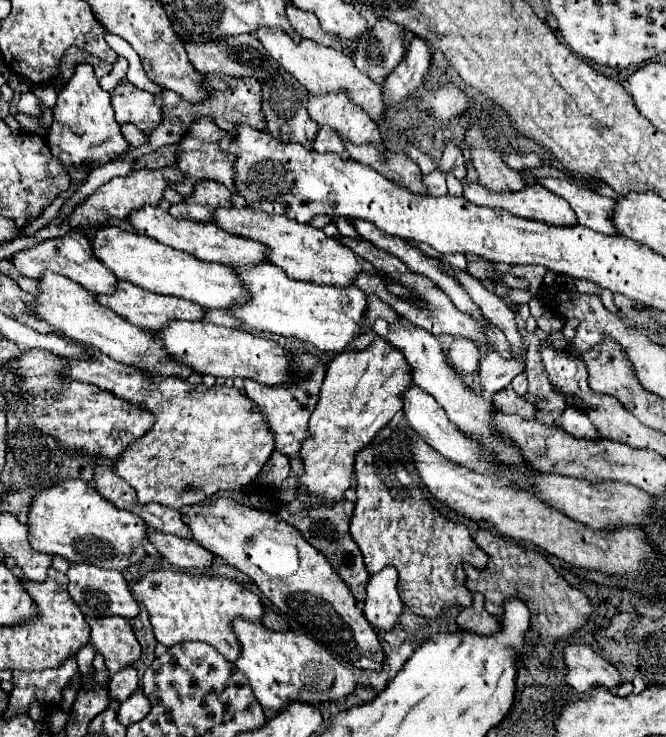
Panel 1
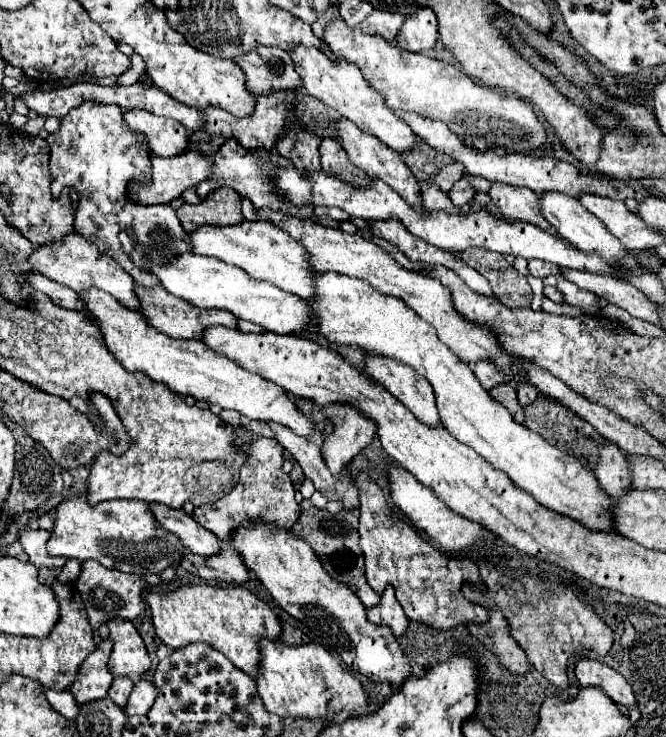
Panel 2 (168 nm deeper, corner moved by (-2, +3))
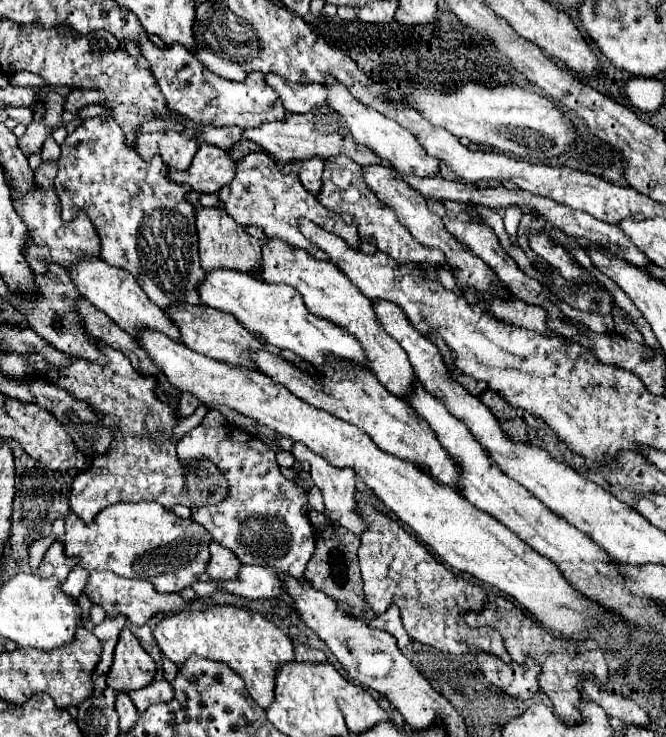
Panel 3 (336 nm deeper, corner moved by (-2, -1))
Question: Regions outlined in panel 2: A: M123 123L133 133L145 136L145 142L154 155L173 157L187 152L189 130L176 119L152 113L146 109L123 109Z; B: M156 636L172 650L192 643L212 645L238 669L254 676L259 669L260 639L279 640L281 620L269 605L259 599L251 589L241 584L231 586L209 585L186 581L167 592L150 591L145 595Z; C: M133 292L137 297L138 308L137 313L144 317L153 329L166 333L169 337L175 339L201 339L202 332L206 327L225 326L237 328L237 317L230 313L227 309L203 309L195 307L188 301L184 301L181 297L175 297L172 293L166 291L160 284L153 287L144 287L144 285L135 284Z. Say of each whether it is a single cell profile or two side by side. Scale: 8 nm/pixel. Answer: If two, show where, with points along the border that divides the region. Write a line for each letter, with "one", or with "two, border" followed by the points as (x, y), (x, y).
A: one
B: one
C: one

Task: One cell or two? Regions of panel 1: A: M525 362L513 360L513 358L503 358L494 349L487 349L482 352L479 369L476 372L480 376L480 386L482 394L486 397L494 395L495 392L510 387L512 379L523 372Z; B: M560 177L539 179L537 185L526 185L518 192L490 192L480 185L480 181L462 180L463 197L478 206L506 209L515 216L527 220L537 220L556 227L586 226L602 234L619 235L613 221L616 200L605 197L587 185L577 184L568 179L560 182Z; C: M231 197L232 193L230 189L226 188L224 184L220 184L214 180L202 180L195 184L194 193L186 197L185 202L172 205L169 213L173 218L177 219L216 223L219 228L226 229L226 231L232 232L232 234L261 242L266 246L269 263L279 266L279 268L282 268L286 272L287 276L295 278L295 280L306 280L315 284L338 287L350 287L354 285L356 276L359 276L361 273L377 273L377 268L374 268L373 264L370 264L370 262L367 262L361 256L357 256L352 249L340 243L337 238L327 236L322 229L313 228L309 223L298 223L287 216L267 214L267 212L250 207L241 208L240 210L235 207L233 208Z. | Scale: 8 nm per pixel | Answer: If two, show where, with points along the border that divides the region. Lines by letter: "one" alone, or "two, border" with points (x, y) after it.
A: one
B: two, border (537, 185), (541, 184), (561, 196), (575, 213), (578, 224)
C: two, border (231, 207), (219, 207), (213, 213), (215, 222)

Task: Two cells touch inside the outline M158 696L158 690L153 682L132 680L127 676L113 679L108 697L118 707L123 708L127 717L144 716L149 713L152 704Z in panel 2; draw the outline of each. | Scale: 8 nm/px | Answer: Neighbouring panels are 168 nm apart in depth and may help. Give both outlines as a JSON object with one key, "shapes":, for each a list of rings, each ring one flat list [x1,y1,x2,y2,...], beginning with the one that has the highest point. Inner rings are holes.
{"shapes":[[[127,676,116,677,113,679,113,683,110,686,108,697,112,699,112,702,115,705,118,705,118,707,125,707,130,698,130,693,132,693,135,682,135,680,132,680]],[[139,679,135,682,130,698,123,710,127,717,144,716,149,713,157,696,158,690,156,690,153,682]]]}

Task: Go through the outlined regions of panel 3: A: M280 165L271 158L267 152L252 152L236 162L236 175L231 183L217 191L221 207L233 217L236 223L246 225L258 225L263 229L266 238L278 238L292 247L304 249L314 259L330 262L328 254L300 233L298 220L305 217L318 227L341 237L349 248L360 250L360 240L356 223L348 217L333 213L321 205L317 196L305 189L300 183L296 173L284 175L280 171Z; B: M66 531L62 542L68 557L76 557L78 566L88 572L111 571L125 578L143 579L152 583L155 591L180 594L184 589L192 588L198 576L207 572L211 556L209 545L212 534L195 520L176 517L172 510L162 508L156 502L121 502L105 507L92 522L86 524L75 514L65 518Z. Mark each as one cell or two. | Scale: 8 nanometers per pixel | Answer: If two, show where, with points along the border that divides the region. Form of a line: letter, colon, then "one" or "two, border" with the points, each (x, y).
A: one
B: one

